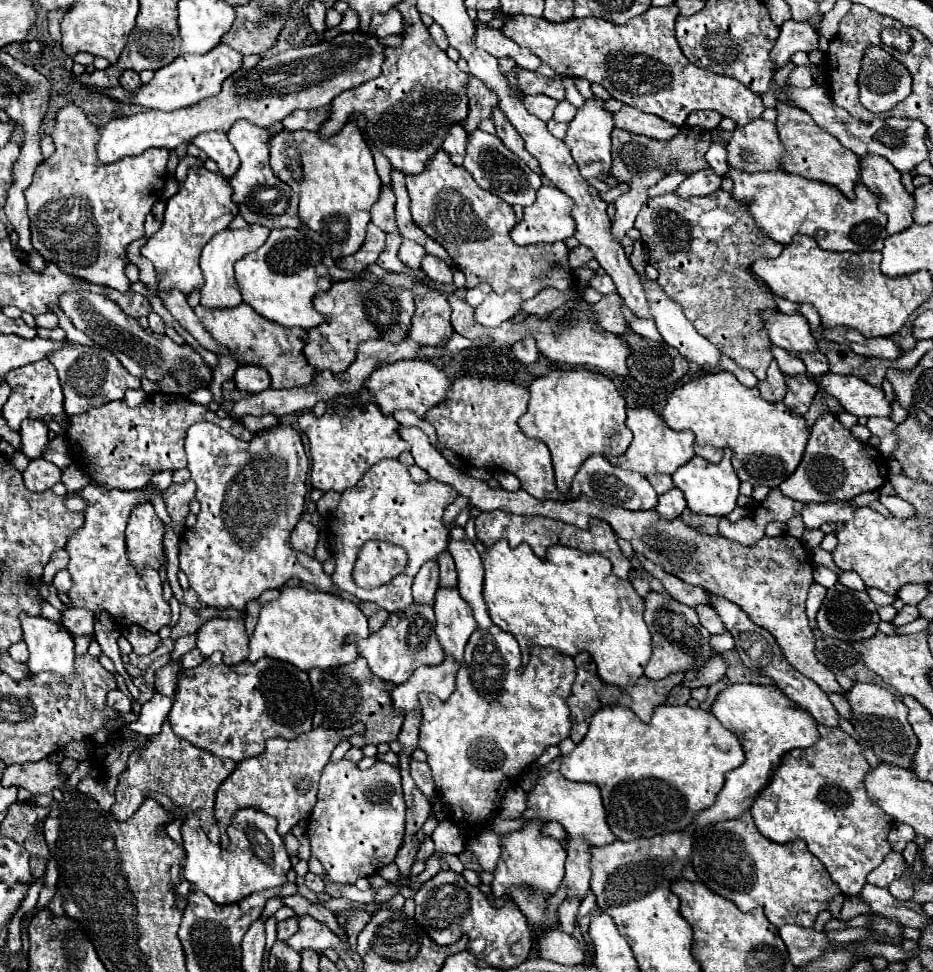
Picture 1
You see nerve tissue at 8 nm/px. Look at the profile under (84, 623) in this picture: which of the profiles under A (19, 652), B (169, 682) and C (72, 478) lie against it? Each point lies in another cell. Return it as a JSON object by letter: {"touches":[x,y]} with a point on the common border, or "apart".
{"A":"apart","B":"apart","C":"apart"}

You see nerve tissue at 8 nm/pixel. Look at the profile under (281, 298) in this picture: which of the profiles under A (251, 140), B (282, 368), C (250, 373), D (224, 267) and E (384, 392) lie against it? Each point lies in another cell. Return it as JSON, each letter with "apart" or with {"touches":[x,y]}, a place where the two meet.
{"A":{"touches":[284,227]},"B":{"touches":[271,320]},"C":"apart","D":{"touches":[242,257]},"E":"apart"}

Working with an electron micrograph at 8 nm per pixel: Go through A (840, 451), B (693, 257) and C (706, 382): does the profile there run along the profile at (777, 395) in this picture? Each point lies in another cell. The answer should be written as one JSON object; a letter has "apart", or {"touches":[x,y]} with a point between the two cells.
{"A":"apart","B":{"touches":[766,371]},"C":{"touches":[766,399]}}

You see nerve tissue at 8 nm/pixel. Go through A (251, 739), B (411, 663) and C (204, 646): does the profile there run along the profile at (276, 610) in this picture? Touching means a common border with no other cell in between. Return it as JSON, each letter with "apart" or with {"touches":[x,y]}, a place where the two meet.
{"A":{"touches":[278,660]},"B":{"touches":[356,649]},"C":{"touches":[247,649]}}

